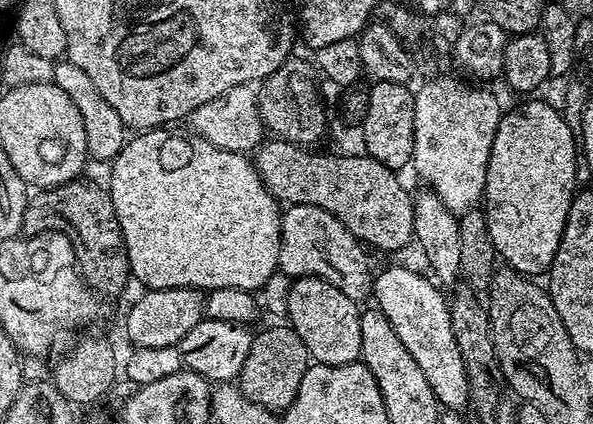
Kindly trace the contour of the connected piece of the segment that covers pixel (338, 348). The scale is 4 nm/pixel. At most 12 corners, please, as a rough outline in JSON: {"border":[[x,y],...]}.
{"border":[[319,277],[289,282],[291,329],[319,365],[362,355],[359,306]]}

